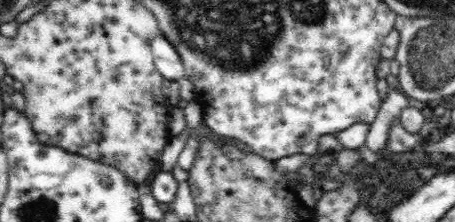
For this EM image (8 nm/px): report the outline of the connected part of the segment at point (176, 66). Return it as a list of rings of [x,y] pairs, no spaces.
[[[163,34],[155,36],[151,43],[157,71],[168,81],[178,81],[185,77],[185,66],[175,47]]]

